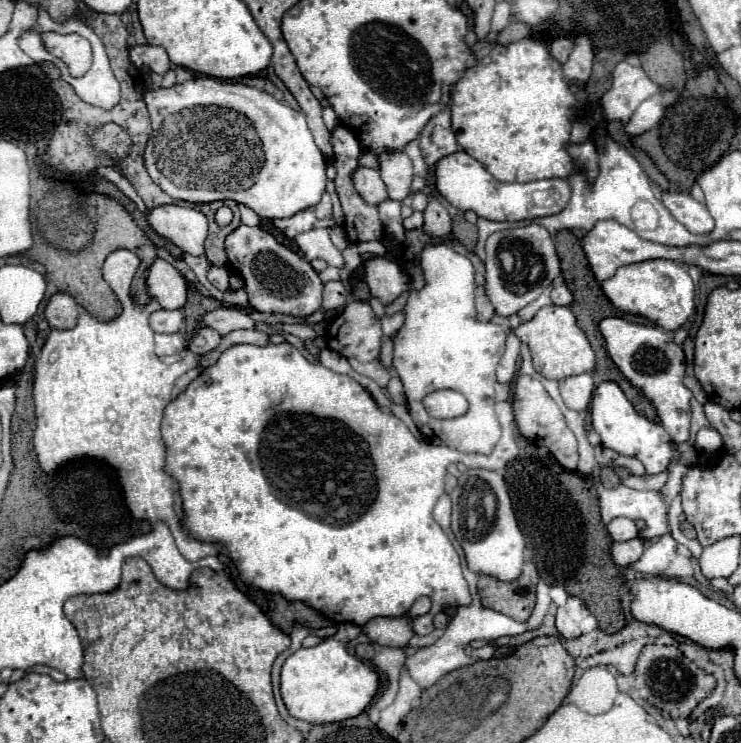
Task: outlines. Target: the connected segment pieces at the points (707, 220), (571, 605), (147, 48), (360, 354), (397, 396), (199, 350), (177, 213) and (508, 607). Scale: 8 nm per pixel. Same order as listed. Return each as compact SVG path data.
M668 189L660 191L660 199L666 205L666 209L692 233L708 233L714 229L714 219L710 217L708 209L696 199L692 199L688 193Z
M568 597L568 603L564 607L558 609L556 615L556 629L560 631L562 637L566 639L574 639L580 637L580 621L588 615L588 607L582 603L582 599L578 597Z
M134 45L130 49L130 59L136 67L148 67L154 73L164 75L170 69L170 59L164 47L156 47L156 45Z
M352 301L344 307L344 313L332 319L326 341L328 347L342 357L370 363L370 359L378 359L380 355L380 319L368 303Z
M393 374L386 389L394 403L404 404L406 402L406 396L403 390L403 385L397 375Z
M198 327L196 335L190 341L190 351L194 355L204 355L204 353L216 349L218 343L220 343L220 333L218 331L214 331L210 327Z
M160 205L148 215L150 227L190 255L204 255L208 219L202 211L182 205Z
M526 561L526 569L514 581L500 581L490 575L482 575L478 581L478 591L482 595L484 607L500 611L516 621L526 621L534 609L536 583L536 565Z

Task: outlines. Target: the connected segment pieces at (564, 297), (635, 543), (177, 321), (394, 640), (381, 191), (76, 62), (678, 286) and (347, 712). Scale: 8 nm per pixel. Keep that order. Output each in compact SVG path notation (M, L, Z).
M558 283L552 289L552 303L554 305L570 305L572 299L574 299L574 295L572 295L572 291L564 283Z
M630 539L630 541L624 541L624 543L612 541L612 545L610 545L612 561L614 561L618 567L628 567L628 565L632 565L634 561L640 559L642 551L644 551L644 545L640 543L640 539Z
M160 309L150 315L150 327L156 333L178 333L182 329L182 323L184 323L184 315L180 309L178 311Z
M374 617L370 619L370 623L366 623L362 627L362 633L378 645L386 645L386 647L406 647L408 641L414 635L414 627L410 623L408 617L398 617L398 619L390 619L390 617Z
M358 167L358 171L354 171L352 179L354 179L356 191L362 195L362 199L366 203L378 205L384 199L388 199L386 185L380 179L380 173L376 169L372 169L372 167Z
M46 31L46 35L42 35L42 41L46 43L46 51L50 51L54 57L60 57L70 75L74 77L82 77L92 63L92 49L88 39L82 39L80 35L60 35L54 31Z
M652 259L652 261L620 267L614 277L602 283L602 291L612 301L612 305L618 307L620 311L648 317L650 321L654 321L656 325L668 331L682 327L694 315L696 309L694 283L686 267L666 259Z
M342 623L336 635L326 637L316 647L298 649L282 667L282 699L292 717L308 723L336 723L358 717L372 703L380 689L380 675L374 667L346 651L346 643L360 635L354 623Z

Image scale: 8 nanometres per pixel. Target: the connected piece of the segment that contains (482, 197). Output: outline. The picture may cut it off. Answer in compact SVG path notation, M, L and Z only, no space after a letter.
M458 151L436 163L438 193L460 211L474 211L478 217L494 221L524 221L546 215L556 215L570 201L568 179L544 179L530 183L500 183L476 159Z

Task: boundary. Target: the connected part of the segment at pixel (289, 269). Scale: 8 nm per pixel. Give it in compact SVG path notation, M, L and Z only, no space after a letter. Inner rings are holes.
M240 225L226 237L224 249L228 255L228 264L242 275L248 301L256 311L308 317L318 309L322 309L324 285L320 281L318 272L312 269L312 265L304 257L280 245L262 227Z

